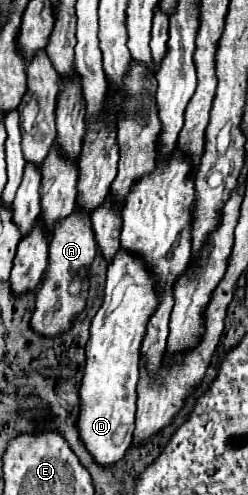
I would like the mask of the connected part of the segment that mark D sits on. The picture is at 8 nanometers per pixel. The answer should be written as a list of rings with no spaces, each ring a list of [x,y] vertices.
[[[118,252],[114,262],[108,266],[102,306],[94,314],[90,324],[90,338],[86,342],[86,366],[84,366],[84,376],[80,384],[80,414],[76,422],[80,430],[80,440],[84,442],[94,462],[100,464],[102,468],[108,468],[120,462],[126,456],[128,446],[132,444],[138,362],[140,362],[138,348],[140,348],[140,340],[144,338],[144,328],[146,328],[148,316],[152,314],[152,308],[156,308],[156,294],[152,292],[152,282],[148,272],[144,272],[140,264],[132,260],[132,256],[128,256],[126,252]]]

